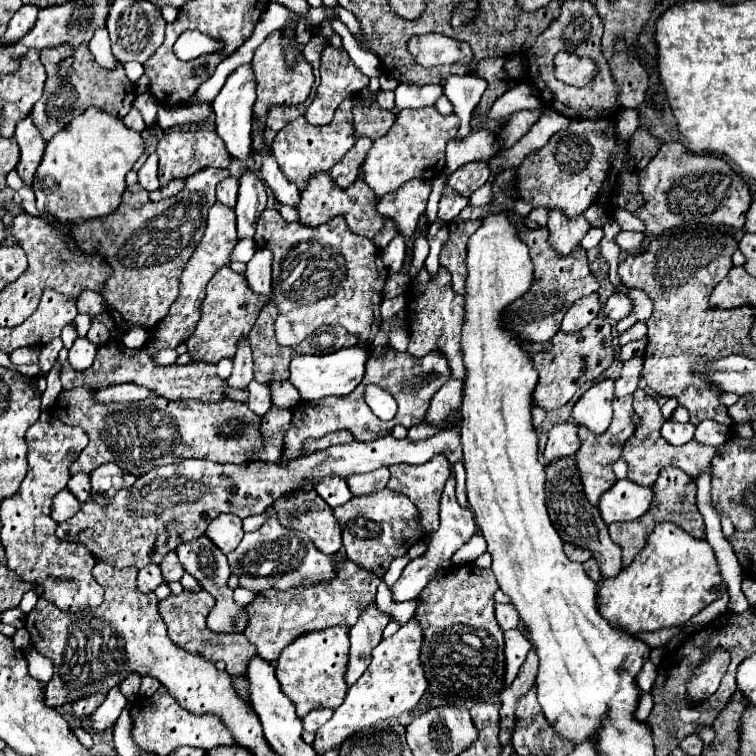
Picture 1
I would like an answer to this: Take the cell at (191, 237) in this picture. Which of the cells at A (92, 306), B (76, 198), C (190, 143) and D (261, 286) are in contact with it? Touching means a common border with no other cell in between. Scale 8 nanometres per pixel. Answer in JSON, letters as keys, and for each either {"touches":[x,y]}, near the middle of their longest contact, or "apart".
{"A":{"touches":[105,301]},"B":{"touches":[101,216]},"C":{"touches":[205,168]},"D":"apart"}

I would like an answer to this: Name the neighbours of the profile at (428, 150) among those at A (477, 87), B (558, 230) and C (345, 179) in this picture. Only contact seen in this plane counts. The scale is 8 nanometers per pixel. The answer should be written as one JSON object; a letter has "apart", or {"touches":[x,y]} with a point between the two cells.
{"A":{"touches":[459,123]},"B":"apart","C":{"touches":[367,153]}}

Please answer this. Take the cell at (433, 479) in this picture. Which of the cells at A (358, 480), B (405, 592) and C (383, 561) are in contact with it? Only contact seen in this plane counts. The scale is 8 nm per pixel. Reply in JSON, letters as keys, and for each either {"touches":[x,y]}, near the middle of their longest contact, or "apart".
{"A":{"touches":[388,477]},"B":{"touches":[439,506]},"C":{"touches":[402,494]}}

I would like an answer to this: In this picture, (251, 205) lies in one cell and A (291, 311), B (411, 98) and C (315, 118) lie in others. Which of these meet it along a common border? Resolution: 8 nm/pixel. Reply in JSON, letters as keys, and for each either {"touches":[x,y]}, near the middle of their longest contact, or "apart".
{"A":{"touches":[256,221]},"B":"apart","C":"apart"}

